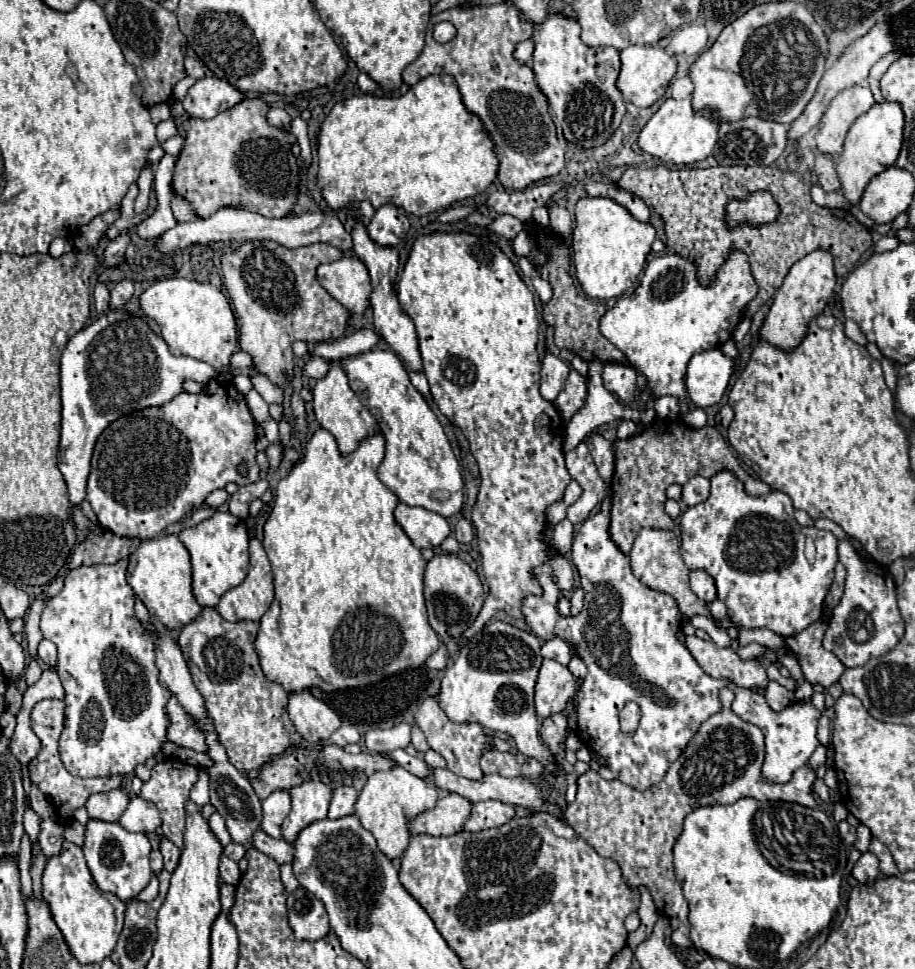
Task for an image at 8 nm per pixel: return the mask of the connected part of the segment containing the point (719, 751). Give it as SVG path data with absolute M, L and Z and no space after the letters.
M730 689L720 691L720 701L722 711L702 723L694 739L670 765L666 777L658 785L646 791L636 791L618 779L606 781L596 771L586 771L578 777L576 801L564 811L570 827L574 827L574 831L586 839L598 855L618 861L628 885L644 885L662 915L680 919L680 927L672 933L672 943L680 947L692 945L688 937L688 903L672 867L672 847L682 833L684 817L698 807L718 803L732 805L740 797L754 797L758 801L792 801L806 807L816 807L812 797L816 773L810 769L810 765L800 767L786 785L762 781L762 731L732 713L730 705L734 701L734 693Z

